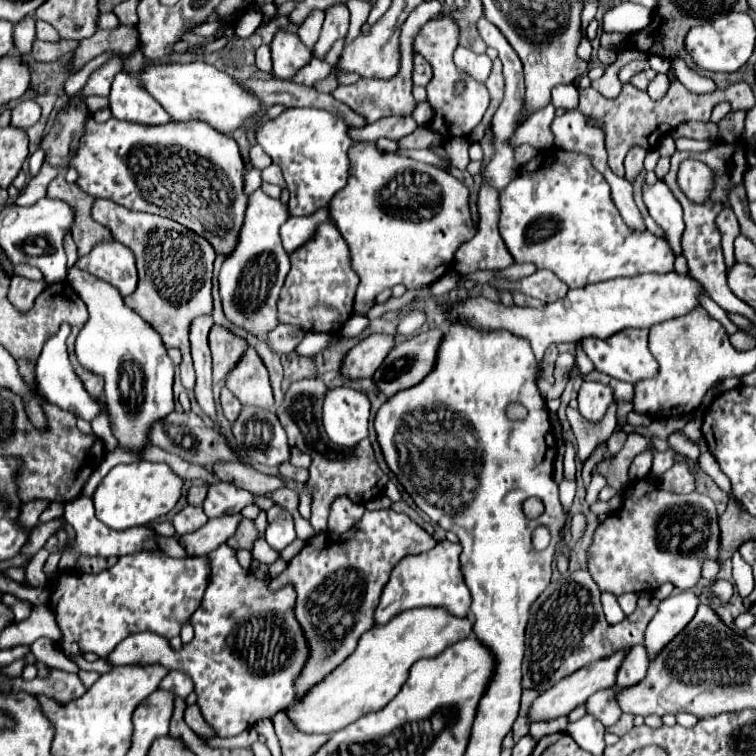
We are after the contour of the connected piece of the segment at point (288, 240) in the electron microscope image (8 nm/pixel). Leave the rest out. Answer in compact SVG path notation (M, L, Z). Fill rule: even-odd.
M327 207L319 209L317 213L309 217L289 217L281 225L281 239L283 239L283 249L287 253L293 253L295 249L303 247L309 239L313 239L317 227L329 219Z

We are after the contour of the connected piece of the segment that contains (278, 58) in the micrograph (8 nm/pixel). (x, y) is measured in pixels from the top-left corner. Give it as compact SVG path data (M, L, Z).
M277 29L271 41L271 53L275 79L291 79L291 75L311 59L309 49L299 41L299 35L287 29Z

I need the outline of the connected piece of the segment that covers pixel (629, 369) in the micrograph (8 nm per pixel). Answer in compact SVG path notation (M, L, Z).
M627 329L627 331L615 333L607 339L587 337L587 339L581 339L581 349L593 361L597 371L607 373L607 375L627 381L627 383L639 383L643 379L651 379L655 375L655 371L659 371L659 365L655 363L655 357L651 355L651 351L647 347L647 335L649 335L649 329Z

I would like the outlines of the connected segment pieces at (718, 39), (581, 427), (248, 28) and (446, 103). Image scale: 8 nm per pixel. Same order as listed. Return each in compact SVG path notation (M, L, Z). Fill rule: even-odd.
M727 11L721 13L711 23L689 29L685 37L685 46L699 69L705 71L737 71L741 69L753 53L755 45L755 25L747 13Z
M615 403L609 405L605 417L599 421L599 423L589 423L585 421L577 409L569 409L567 407L567 419L571 423L571 429L575 431L577 435L577 457L581 459L581 465L587 461L587 457L593 453L595 445L601 441L601 439L607 439L613 429L615 429Z
M253 9L247 10L239 22L235 25L235 34L241 39L247 39L250 37L262 22L261 12Z
M437 15L435 19L429 19L427 25L419 29L419 35L415 35L415 53L423 55L431 67L433 67L433 79L427 85L427 101L435 109L435 115L429 123L433 131L437 131L441 137L465 137L471 133L471 129L481 121L487 105L489 105L489 93L487 87L467 79L461 93L457 93L457 81L459 71L453 63L453 53L459 45L459 31L455 31L455 23L447 19L447 15Z

